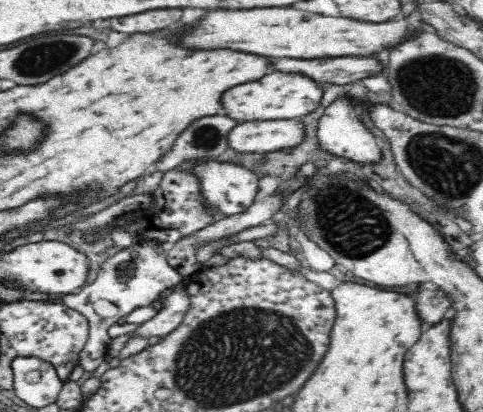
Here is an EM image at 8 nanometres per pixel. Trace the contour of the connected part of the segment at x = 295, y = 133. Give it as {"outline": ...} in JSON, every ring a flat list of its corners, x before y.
{"outline":[[271,119,271,121,247,121,235,127,229,133,229,147,231,155,235,153,269,153,269,151,289,151,289,147,295,147,303,141,305,129,299,119]]}

